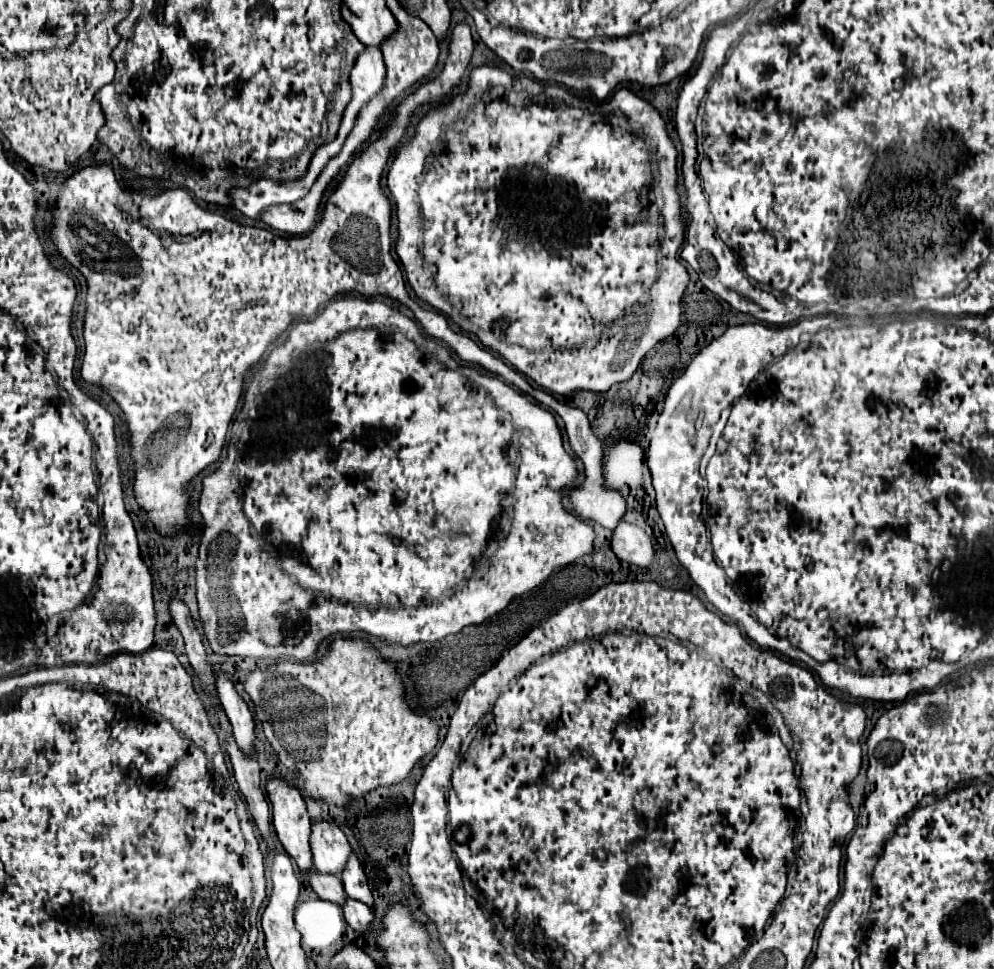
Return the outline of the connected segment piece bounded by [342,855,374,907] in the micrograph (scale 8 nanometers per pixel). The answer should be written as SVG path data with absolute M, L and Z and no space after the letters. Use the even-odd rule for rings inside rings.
M356 855L350 857L350 861L342 873L342 883L344 883L344 891L348 897L352 897L368 907L374 907L374 897L368 887L368 879L366 879Z

